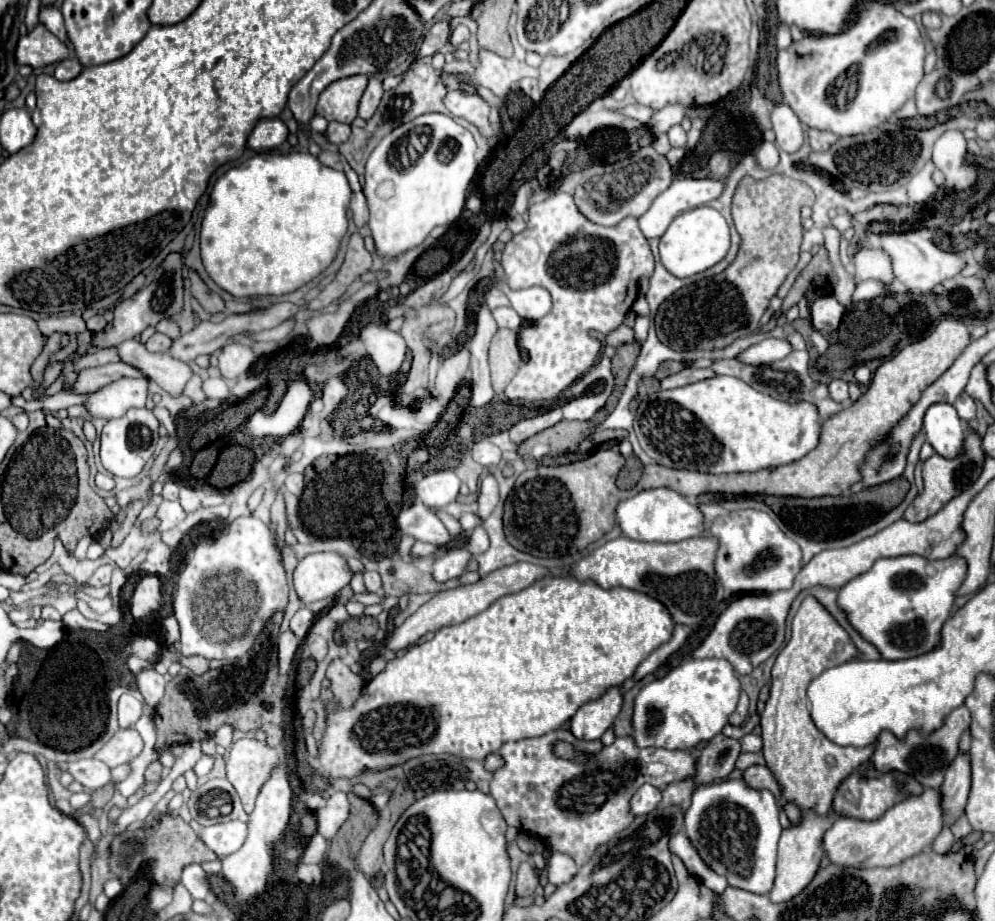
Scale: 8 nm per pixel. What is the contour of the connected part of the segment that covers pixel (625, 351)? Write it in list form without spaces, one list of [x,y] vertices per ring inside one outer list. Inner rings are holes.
[[[629,343],[623,347],[617,347],[617,353],[613,357],[613,375],[617,383],[625,383],[635,361],[639,357],[639,343]]]

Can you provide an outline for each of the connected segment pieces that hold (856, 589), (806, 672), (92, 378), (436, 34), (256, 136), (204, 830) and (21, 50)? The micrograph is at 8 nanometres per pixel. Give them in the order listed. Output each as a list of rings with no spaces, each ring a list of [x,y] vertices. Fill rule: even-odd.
[[[905,555],[895,559],[879,559],[867,573],[851,579],[837,593],[837,605],[847,615],[853,629],[871,645],[877,647],[883,659],[909,659],[931,651],[939,643],[939,631],[951,613],[955,591],[961,587],[967,565],[961,557],[943,561],[927,561],[919,555]]]
[[[807,597],[795,619],[791,629],[791,639],[785,649],[777,655],[773,665],[773,681],[771,695],[767,699],[765,711],[761,713],[761,737],[763,737],[763,757],[767,761],[769,771],[781,787],[781,795],[777,797],[777,807],[785,809],[785,805],[793,803],[801,811],[815,811],[825,817],[831,811],[833,793],[837,785],[857,767],[867,763],[873,755],[873,745],[867,747],[839,747],[829,741],[815,725],[809,715],[807,687],[813,677],[821,675],[825,669],[851,661],[857,655],[857,649],[849,641],[847,633],[835,623],[835,619],[827,613],[823,605],[819,605],[813,597]],[[827,757],[835,759],[835,765],[827,763]]]
[[[123,361],[119,363],[109,363],[105,367],[95,367],[95,369],[83,369],[77,373],[77,383],[73,387],[73,393],[93,393],[113,381],[117,377],[145,377],[137,367],[127,365]]]
[[[443,21],[443,23],[437,23],[429,29],[429,33],[425,35],[423,43],[421,43],[421,57],[423,55],[435,55],[447,41],[449,41],[449,25]]]
[[[261,119],[247,139],[247,147],[253,151],[269,151],[279,147],[287,139],[287,127],[281,119]]]
[[[191,821],[191,827],[215,853],[235,853],[247,837],[247,825],[241,821],[227,821],[217,825],[199,825],[197,821]]]
[[[37,23],[31,33],[23,35],[17,43],[17,49],[15,49],[17,65],[19,67],[29,65],[33,69],[63,61],[67,55],[69,55],[69,45],[61,43],[41,23]]]

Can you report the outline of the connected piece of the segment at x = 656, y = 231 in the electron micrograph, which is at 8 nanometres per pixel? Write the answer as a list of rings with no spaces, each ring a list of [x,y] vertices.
[[[677,179],[667,191],[663,191],[651,209],[639,219],[639,227],[647,239],[661,237],[669,223],[687,209],[701,207],[715,201],[725,189],[719,179]]]

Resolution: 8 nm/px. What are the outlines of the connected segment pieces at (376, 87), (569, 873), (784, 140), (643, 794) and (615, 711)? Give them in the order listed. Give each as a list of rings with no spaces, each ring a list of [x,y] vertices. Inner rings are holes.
[[[369,79],[369,85],[361,97],[361,103],[359,103],[359,117],[369,121],[369,117],[373,117],[379,101],[381,101],[381,95],[383,95],[383,87],[381,87],[381,81],[377,79]]]
[[[553,853],[547,865],[547,881],[555,887],[569,883],[573,879],[573,875],[577,873],[577,865],[569,855],[563,853]]]
[[[775,103],[771,109],[771,125],[777,137],[777,147],[787,153],[795,153],[803,145],[803,129],[793,113],[793,109],[785,103]]]
[[[645,783],[645,785],[639,787],[639,791],[633,795],[633,799],[631,799],[631,811],[633,811],[635,817],[647,815],[647,813],[651,813],[651,811],[657,807],[659,801],[661,801],[661,791],[659,791],[657,787]]]
[[[609,689],[601,699],[585,703],[569,721],[569,731],[581,741],[599,739],[615,721],[621,711],[623,697],[619,689]]]

